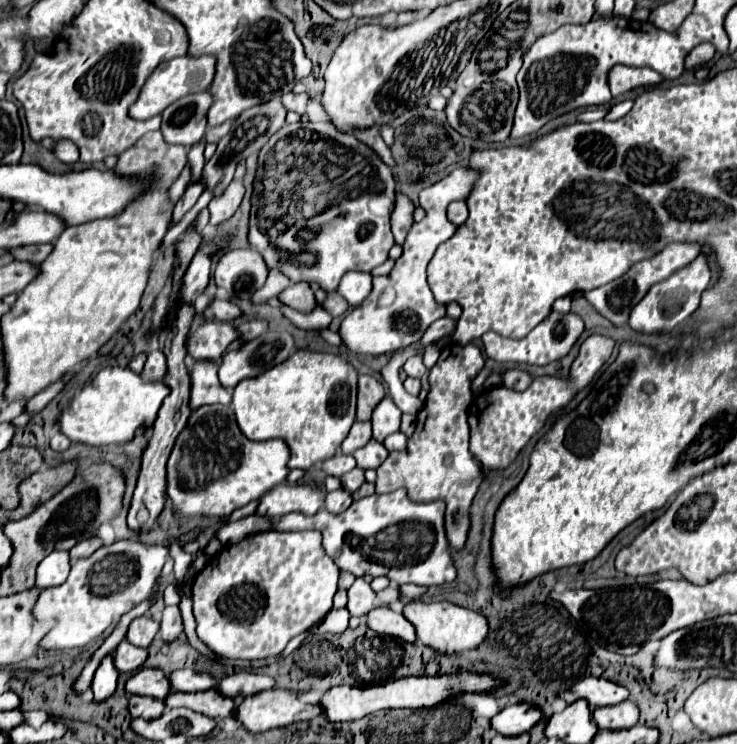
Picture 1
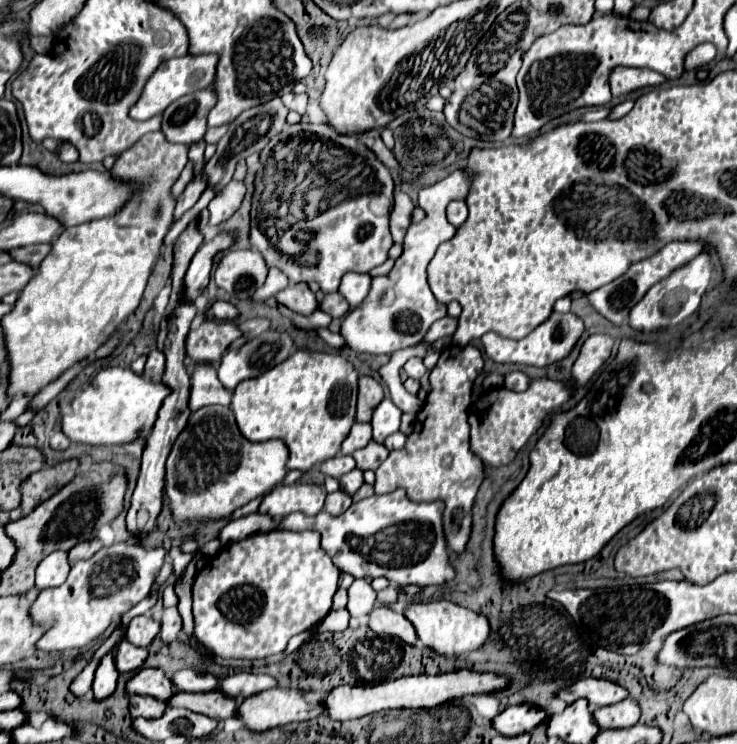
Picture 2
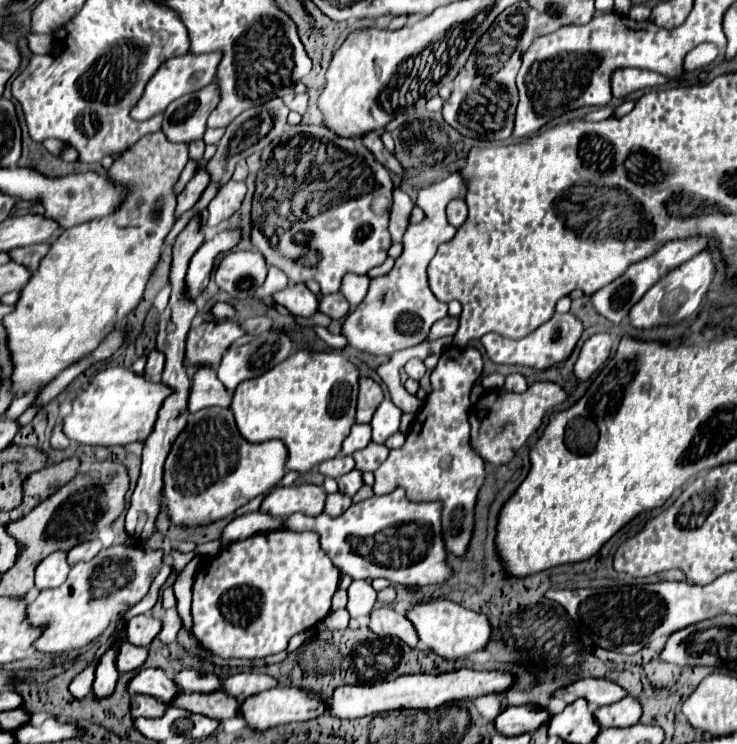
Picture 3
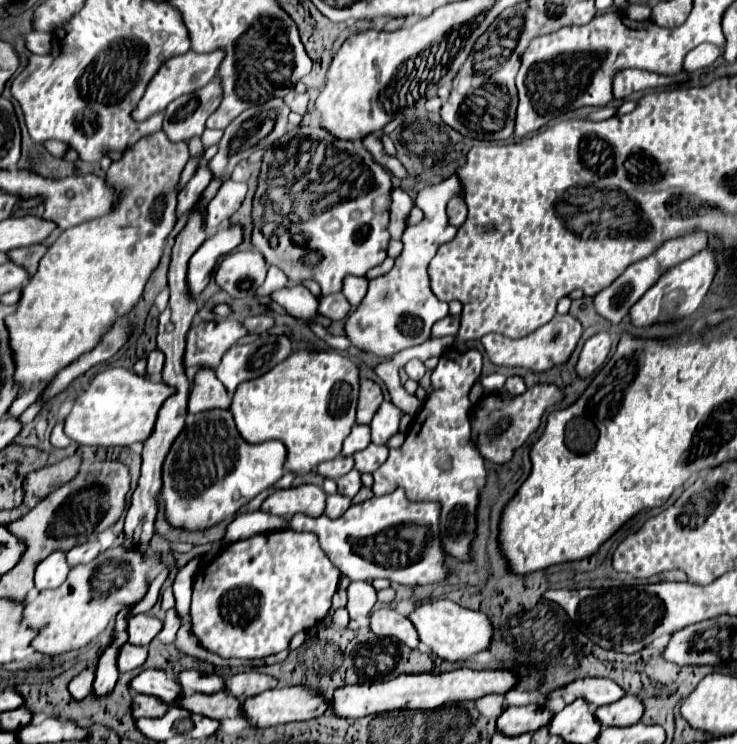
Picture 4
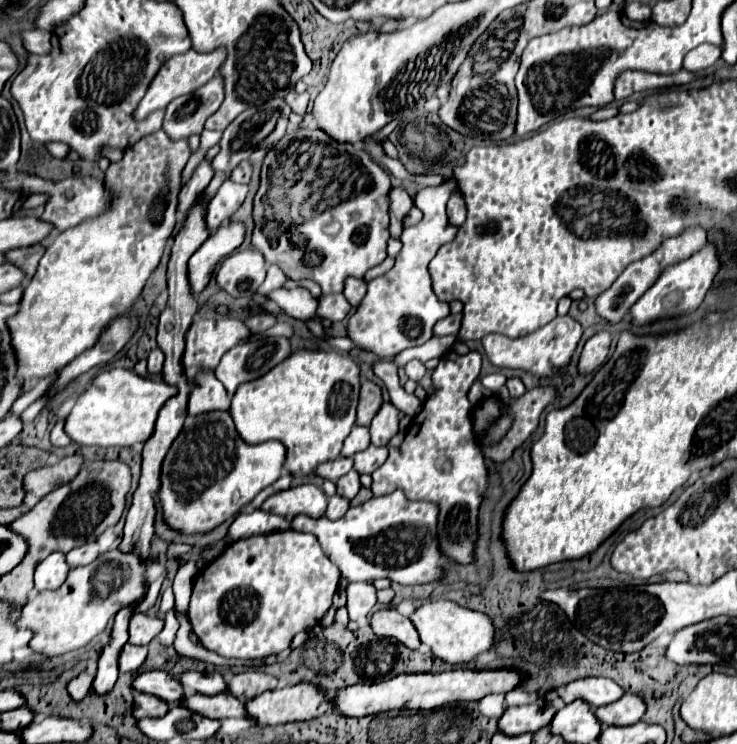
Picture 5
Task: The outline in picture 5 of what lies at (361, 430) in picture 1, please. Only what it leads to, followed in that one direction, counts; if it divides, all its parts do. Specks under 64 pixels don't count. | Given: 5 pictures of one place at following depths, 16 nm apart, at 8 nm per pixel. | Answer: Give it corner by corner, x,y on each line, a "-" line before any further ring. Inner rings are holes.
354,426
350,436
344,440
342,456
354,456
356,452
362,452
368,446
370,446
370,432
368,432
368,428

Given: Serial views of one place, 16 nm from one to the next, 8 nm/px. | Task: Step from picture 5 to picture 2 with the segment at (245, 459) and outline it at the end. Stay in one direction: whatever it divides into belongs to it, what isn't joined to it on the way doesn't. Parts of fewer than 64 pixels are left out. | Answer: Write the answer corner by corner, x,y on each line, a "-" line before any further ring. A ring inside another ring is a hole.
212,406
202,408
200,412
190,414
186,428
176,438
170,456
166,460
166,486
164,486
164,502
168,502
170,514
174,522
208,522
208,520
220,520
232,516
234,510
242,508
256,496
266,494
276,484
282,482
286,476
286,460
288,460
288,448
280,440
268,440
268,442
248,442
234,420
230,406

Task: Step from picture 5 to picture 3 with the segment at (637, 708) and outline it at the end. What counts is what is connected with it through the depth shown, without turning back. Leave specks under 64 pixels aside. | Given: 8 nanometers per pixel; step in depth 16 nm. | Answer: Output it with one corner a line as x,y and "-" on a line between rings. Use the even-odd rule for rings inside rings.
628,694
624,696
624,700
618,700
616,704
598,708
594,716
604,728
628,728
640,720
642,706
634,696

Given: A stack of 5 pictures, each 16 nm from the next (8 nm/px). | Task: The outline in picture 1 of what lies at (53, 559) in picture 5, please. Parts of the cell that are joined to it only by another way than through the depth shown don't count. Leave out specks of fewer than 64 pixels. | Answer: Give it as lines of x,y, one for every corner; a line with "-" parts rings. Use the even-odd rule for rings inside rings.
52,552
36,568
36,588
52,588
64,584
70,572
68,552

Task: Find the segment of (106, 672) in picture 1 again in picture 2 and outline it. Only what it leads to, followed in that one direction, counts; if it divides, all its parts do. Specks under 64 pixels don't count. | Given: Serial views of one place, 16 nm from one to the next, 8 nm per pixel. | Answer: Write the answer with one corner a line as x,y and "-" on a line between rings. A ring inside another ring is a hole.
110,650
100,660
100,664
96,668
96,678
94,678
94,684
92,684
94,698
96,700
108,698
116,688
116,680
118,680
118,670
116,670
116,664
114,664
114,650

